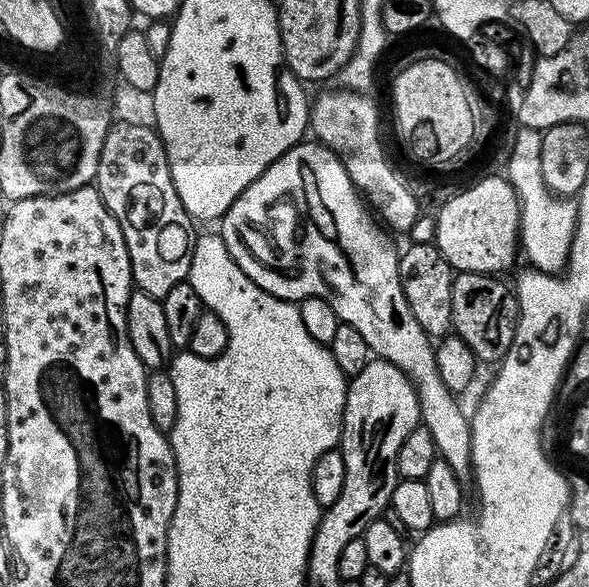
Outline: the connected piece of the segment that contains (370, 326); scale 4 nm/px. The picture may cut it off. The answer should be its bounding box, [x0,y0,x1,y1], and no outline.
[218,142,472,470]

